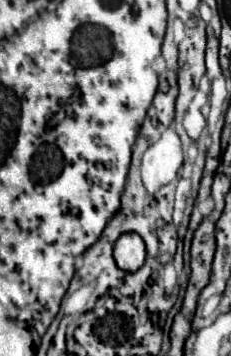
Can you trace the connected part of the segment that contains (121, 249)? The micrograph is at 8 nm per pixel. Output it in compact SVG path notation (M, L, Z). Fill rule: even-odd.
M131 232L131 234L123 234L113 250L113 258L117 262L117 266L125 272L137 272L145 258L147 258L147 250L145 250L145 242L141 240L139 234Z

